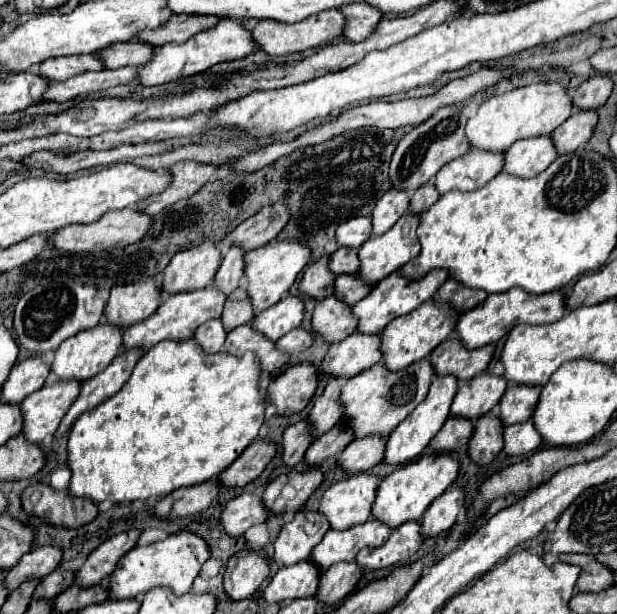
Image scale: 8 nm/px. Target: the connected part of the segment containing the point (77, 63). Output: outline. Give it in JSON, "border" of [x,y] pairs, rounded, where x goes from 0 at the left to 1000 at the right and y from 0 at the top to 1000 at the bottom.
{"border":[[[135,90],[135,93],[86,93],[63,106],[60,122],[79,129],[79,132],[105,132],[118,122],[138,119],[138,116],[164,116],[167,106],[154,90]]]}

